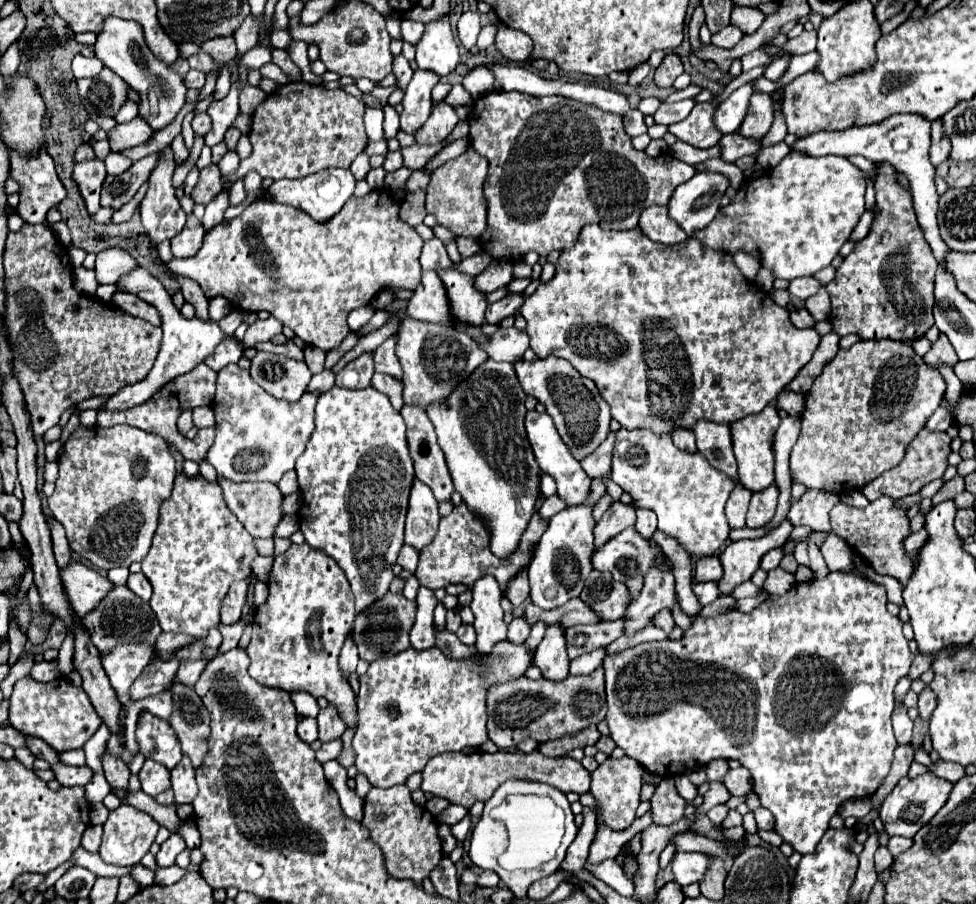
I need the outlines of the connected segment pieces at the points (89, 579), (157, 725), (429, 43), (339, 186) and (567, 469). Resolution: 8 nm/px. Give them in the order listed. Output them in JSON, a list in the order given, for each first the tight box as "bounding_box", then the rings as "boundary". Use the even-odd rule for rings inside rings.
[{"bounding_box":[61,562,113,620],"boundary":[[[69,562],[65,570],[61,570],[61,584],[77,620],[93,610],[113,590],[113,584],[105,576],[81,562]]]},{"bounding_box":[137,710,181,770],"boundary":[[[143,710],[137,720],[137,746],[139,752],[173,770],[181,762],[181,744],[167,720],[153,716],[149,710]]]},{"bounding_box":[417,16,459,78],"boundary":[[[449,16],[425,26],[425,34],[417,44],[417,68],[431,70],[439,78],[451,74],[459,64],[459,48],[453,40]]]},{"bounding_box":[267,168,355,224],"boundary":[[[329,168],[329,170],[323,170],[323,172],[317,172],[315,176],[307,176],[303,180],[275,180],[273,182],[273,192],[267,192],[267,194],[275,202],[295,206],[295,208],[307,212],[315,222],[325,224],[353,196],[353,190],[355,190],[355,176],[349,170]]]},{"bounding_box":[525,412,591,506],"boundary":[[[527,412],[525,416],[525,430],[527,430],[527,440],[535,452],[535,460],[539,464],[539,468],[547,474],[551,474],[555,480],[557,480],[557,494],[569,504],[569,506],[575,506],[575,504],[581,504],[585,498],[587,498],[587,492],[589,492],[589,484],[591,484],[591,478],[585,474],[585,470],[581,468],[581,464],[571,456],[571,452],[567,450],[567,446],[563,444],[561,436],[555,432],[555,426],[553,426],[553,420],[543,412]]]}]

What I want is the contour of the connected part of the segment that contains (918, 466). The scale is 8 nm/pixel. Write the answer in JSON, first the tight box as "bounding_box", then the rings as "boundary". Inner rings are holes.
{"bounding_box":[861,428,951,500],"boundary":[[[923,428],[911,442],[911,448],[907,448],[907,456],[903,458],[903,464],[895,466],[891,472],[883,472],[883,476],[879,476],[879,480],[873,480],[861,492],[867,496],[867,500],[877,500],[883,494],[895,496],[895,498],[905,498],[905,496],[917,494],[925,484],[943,476],[943,472],[949,466],[947,464],[949,454],[951,454],[951,436],[947,432],[933,432],[933,430]]]}

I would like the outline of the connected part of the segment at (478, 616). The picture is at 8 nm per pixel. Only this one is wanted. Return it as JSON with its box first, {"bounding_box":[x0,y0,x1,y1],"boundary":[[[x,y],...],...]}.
{"bounding_box":[471,576,507,654],"boundary":[[[483,576],[473,586],[471,610],[475,614],[475,648],[479,654],[491,654],[493,646],[507,638],[507,624],[503,622],[501,592],[493,576]]]}

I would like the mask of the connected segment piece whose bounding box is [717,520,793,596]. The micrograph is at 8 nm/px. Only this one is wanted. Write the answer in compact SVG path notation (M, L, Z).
M785 520L779 528L775 528L773 532L769 532L767 536L759 538L759 540L739 540L739 542L731 542L723 554L719 556L721 564L723 564L723 578L717 582L719 592L723 596L731 596L733 588L739 586L741 582L751 580L751 576L755 574L755 570L759 568L761 556L773 548L779 548L785 544L785 540L789 538L793 526L789 520Z

